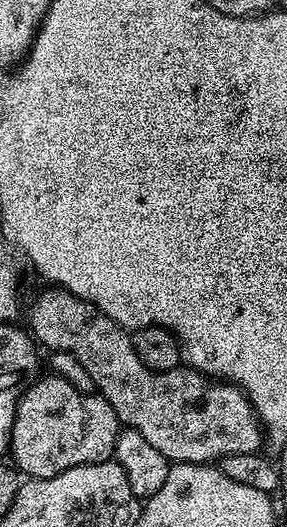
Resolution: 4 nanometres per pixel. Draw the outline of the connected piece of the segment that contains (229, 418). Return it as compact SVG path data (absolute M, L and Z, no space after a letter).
M49 286L46 289L46 292L34 298L29 308L27 328L34 341L50 353L71 354L87 370L96 391L109 403L111 410L115 410L118 421L124 427L139 430L139 434L143 434L143 438L147 438L147 442L151 442L159 454L163 454L173 464L213 464L220 462L227 454L251 454L262 447L263 425L249 397L238 385L215 380L188 366L166 372L151 370L139 362L132 335L110 316L83 298L66 292L64 288Z

